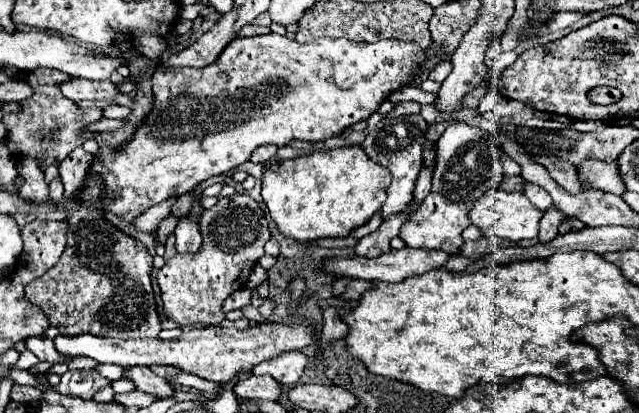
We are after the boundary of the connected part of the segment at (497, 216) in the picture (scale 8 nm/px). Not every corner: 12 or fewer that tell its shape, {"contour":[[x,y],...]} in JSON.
{"contour":[[485,192],[469,212],[487,238],[537,238],[523,194]]}

